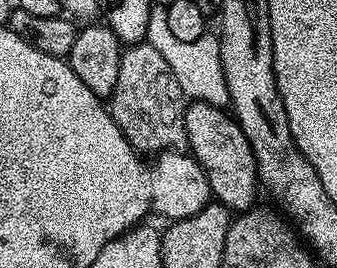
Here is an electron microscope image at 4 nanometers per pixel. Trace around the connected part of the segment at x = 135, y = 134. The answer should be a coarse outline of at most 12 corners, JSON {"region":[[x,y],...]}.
{"region":[[154,46],[120,58],[110,116],[139,153],[187,147],[188,100]]}

